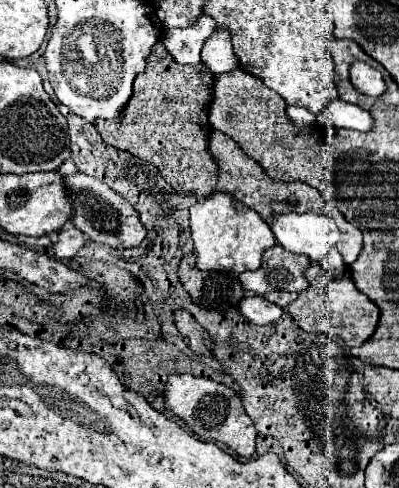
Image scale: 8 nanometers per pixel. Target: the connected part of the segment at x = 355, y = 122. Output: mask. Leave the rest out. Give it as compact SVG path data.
M333 100L329 108L323 112L323 116L317 116L316 120L320 126L335 126L335 128L349 128L357 132L369 132L373 128L373 118L363 108L349 108L351 104L343 100Z

